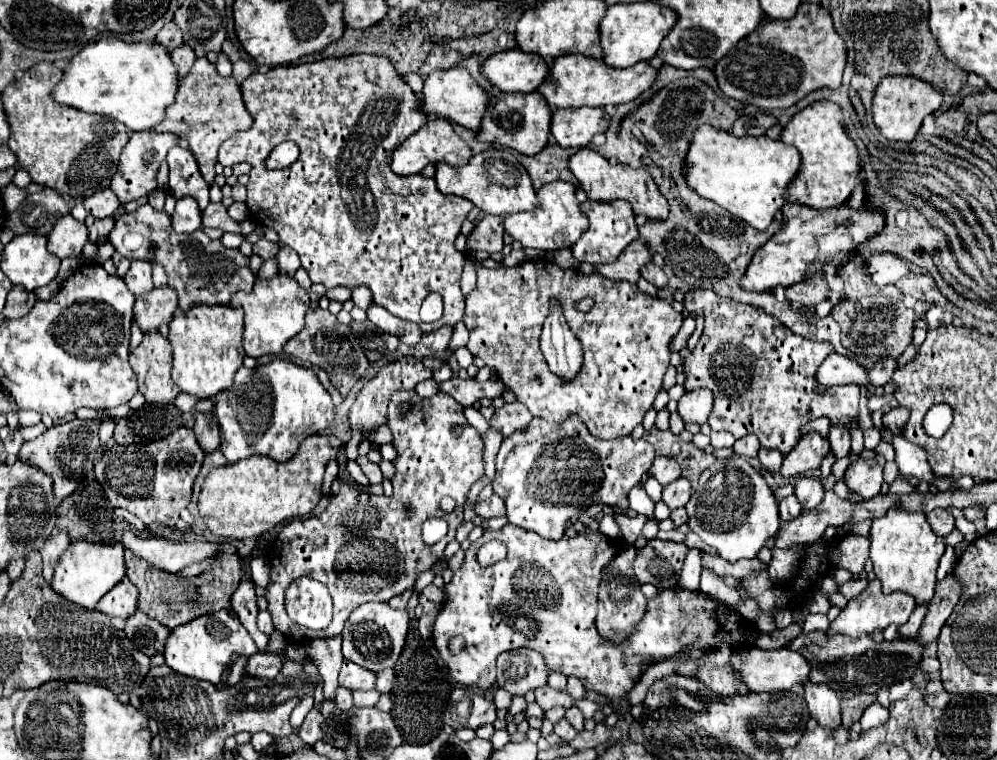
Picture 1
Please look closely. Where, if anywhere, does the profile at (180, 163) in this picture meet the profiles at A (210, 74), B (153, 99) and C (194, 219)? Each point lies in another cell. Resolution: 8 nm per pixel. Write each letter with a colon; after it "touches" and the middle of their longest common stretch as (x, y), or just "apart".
A: touches (197, 164)
B: apart
C: touches (194, 199)

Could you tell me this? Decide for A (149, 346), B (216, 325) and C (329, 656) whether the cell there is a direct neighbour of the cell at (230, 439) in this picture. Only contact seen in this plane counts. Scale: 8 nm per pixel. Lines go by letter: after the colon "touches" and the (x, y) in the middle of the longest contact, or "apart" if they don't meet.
A: apart
B: touches (231, 385)
C: apart

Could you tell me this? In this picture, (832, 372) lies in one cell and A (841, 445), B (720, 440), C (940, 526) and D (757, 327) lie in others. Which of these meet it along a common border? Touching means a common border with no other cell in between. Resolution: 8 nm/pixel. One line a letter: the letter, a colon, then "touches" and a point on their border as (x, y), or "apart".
A: apart
B: apart
C: apart
D: touches (819, 365)

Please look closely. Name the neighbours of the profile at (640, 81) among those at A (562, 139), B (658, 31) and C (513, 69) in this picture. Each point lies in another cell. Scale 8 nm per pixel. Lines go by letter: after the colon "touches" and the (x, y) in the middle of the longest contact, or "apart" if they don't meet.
A: touches (577, 107)
B: touches (621, 67)
C: touches (544, 77)

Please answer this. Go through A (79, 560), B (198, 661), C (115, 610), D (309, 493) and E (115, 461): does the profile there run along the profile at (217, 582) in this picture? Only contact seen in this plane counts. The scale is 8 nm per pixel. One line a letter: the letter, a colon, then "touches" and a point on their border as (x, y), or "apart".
A: touches (124, 562)
B: touches (201, 616)
C: touches (137, 590)
D: touches (228, 539)
E: apart

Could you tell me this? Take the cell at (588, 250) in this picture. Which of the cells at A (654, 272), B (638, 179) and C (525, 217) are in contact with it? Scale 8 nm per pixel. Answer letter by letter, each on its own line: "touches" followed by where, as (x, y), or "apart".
A: apart
B: touches (614, 200)
C: touches (586, 228)

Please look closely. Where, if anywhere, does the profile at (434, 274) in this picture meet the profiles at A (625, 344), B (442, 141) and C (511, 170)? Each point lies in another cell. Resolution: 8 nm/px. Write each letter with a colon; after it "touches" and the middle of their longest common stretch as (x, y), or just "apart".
A: touches (464, 306)
B: touches (397, 147)
C: touches (451, 195)

